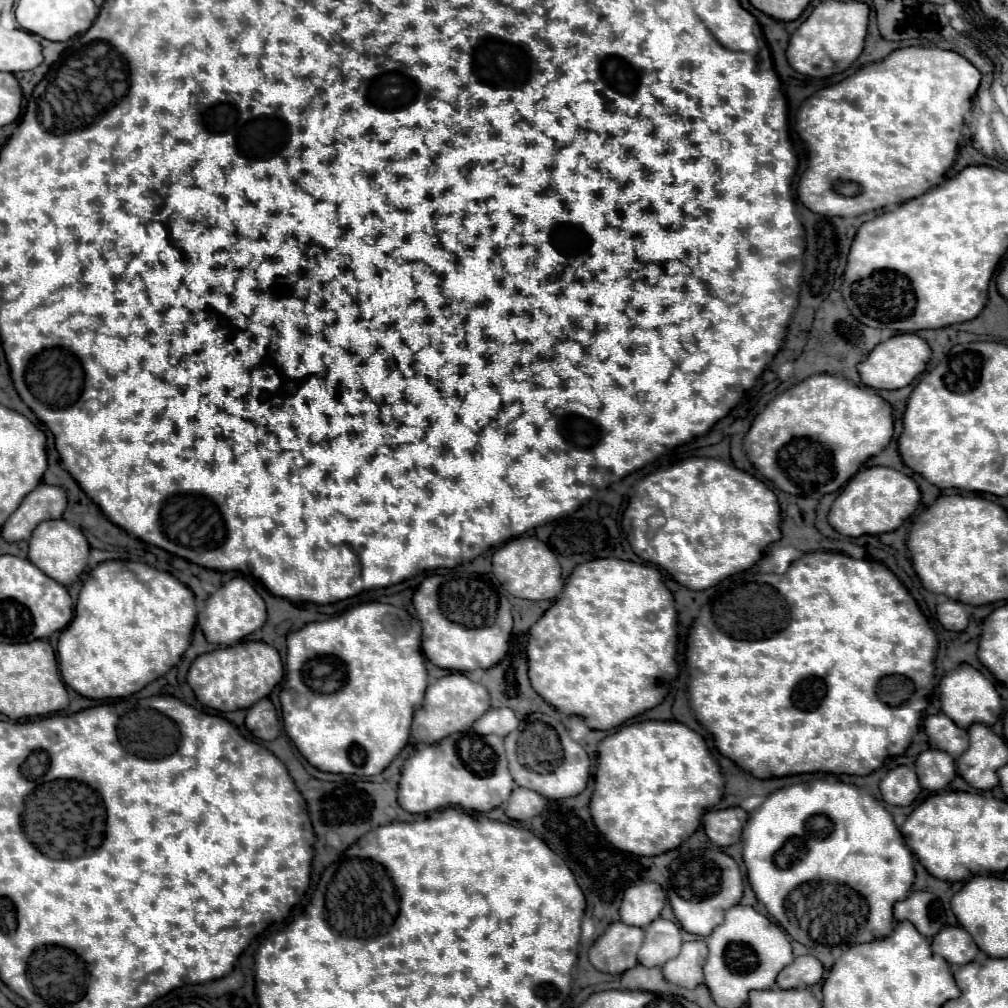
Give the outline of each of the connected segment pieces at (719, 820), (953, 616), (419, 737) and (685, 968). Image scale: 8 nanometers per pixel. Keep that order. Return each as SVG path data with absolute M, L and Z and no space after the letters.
M742 808L710 810L704 814L704 830L716 846L730 846L740 840L746 820L748 814Z
M946 600L942 604L938 604L936 608L938 620L946 630L954 630L954 632L962 632L968 626L968 614L964 610L964 604L956 602L956 600Z
M448 674L428 686L422 708L416 712L412 722L412 740L420 744L434 744L446 738L446 734L456 734L458 730L468 730L486 710L490 708L488 690L466 678L464 674Z
M704 940L684 942L680 954L674 960L666 962L662 966L662 972L668 982L686 986L686 988L694 988L704 982L702 968L704 968L706 958L708 958L708 948Z

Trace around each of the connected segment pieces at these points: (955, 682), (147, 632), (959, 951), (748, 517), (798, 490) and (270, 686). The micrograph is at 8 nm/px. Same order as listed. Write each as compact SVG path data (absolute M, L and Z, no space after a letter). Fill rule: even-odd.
M966 664L948 672L940 680L940 702L942 702L942 712L956 726L962 726L962 728L968 728L974 722L992 726L1000 718L1000 712L1002 712L1002 700L1000 700L1000 694L996 692L994 684L988 678L984 678L978 670L974 670L972 666L966 666Z
M104 562L98 564L82 586L76 602L76 616L59 636L57 659L64 682L78 694L104 700L124 698L142 690L152 680L174 668L192 640L196 624L196 604L192 590L170 572L160 572L142 562Z
M962 926L942 928L932 940L932 950L950 964L966 964L978 956L976 942L966 934L966 930L962 930Z
M688 458L670 468L658 470L636 484L634 498L624 512L624 532L632 550L642 560L664 568L678 584L686 588L706 590L732 574L750 570L760 560L764 548L782 538L780 506L776 494L764 482L738 470L736 466L714 458ZM654 514L662 514L666 522L652 536L648 518Z
M814 374L776 396L766 406L766 410L756 416L754 424L744 436L744 452L750 462L760 470L760 474L772 480L776 488L796 496L822 498L828 492L840 490L868 458L880 454L890 444L892 434L892 406L874 390L856 386L840 376Z
M240 642L198 656L188 670L186 682L204 706L220 712L230 712L250 708L254 702L266 698L274 690L274 686L280 684L282 676L282 658L276 648L264 642Z

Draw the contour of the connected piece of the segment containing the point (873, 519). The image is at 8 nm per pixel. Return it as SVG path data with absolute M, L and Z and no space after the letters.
M870 466L870 468L862 468L846 484L846 488L840 492L840 496L834 500L830 508L828 522L836 532L850 538L858 538L864 534L878 536L900 528L902 522L916 510L918 502L920 502L920 490L910 476L894 468Z

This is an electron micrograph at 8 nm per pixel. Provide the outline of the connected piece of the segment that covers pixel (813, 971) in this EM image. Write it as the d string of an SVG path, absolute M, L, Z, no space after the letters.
M798 956L790 966L778 974L780 988L808 988L822 980L824 968L814 956Z

